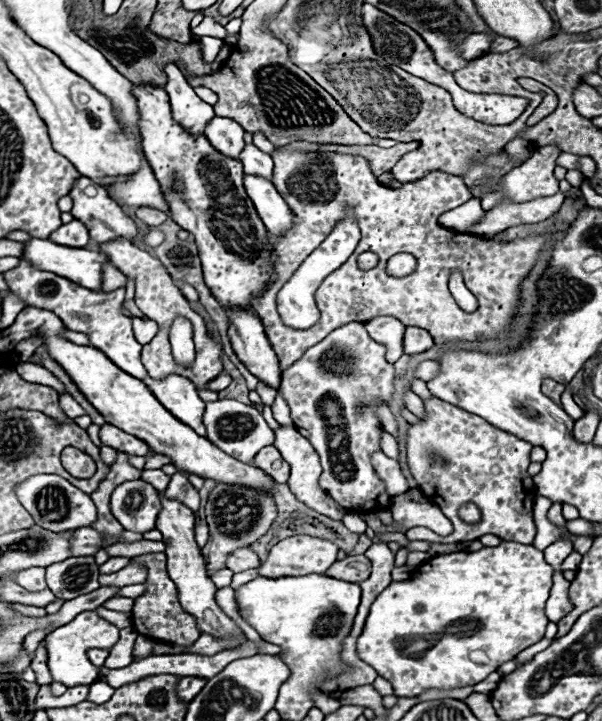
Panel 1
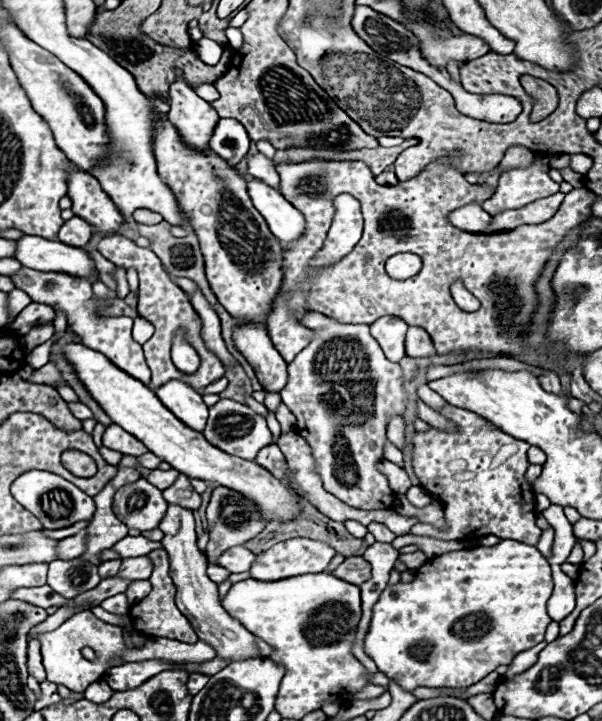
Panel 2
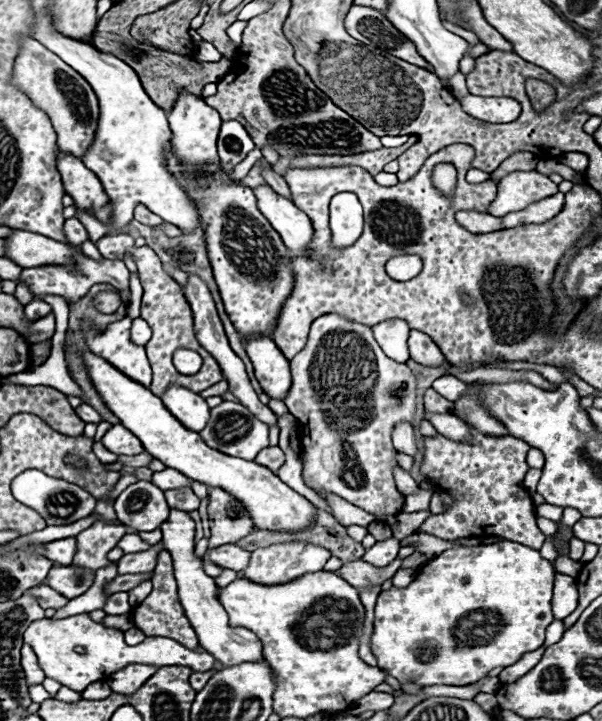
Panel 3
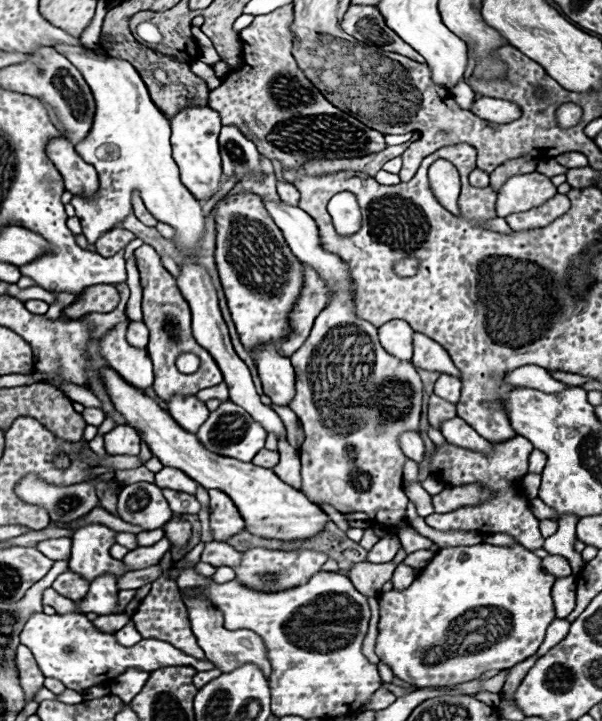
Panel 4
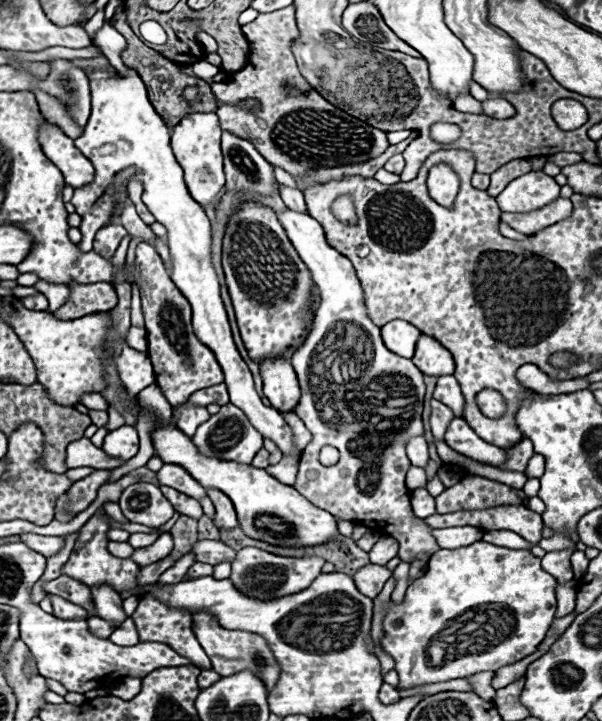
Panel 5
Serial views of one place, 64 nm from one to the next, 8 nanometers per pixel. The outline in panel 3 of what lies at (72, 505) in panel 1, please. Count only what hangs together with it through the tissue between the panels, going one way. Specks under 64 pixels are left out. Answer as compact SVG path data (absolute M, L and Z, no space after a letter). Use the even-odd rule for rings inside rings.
M28 470L28 472L22 472L16 482L12 482L12 494L18 502L38 510L46 524L52 526L62 526L62 524L72 524L80 518L86 518L94 512L94 506L96 506L96 498L92 494L88 494L84 488L76 486L76 484L70 484L70 482L64 482L64 480L54 480L54 478L48 478L44 472L38 472L38 470Z

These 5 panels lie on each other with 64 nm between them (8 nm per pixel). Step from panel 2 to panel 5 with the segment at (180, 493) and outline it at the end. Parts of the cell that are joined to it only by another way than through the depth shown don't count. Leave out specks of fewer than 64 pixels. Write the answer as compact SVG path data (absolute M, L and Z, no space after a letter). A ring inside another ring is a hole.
M160 486L160 490L162 490L162 494L172 502L172 506L174 506L176 512L200 520L200 516L202 516L202 506L200 506L198 500L188 498L186 494L180 494L178 490L172 490L170 486Z

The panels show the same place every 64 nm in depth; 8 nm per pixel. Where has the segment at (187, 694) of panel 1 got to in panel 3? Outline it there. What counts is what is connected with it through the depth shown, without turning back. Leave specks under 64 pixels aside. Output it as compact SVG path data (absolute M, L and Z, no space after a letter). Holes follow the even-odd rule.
M214 668L214 670L208 670L208 672L194 672L192 676L190 676L190 684L192 684L192 688L194 690L200 690L200 688L204 688L204 684L208 682L208 678L212 678L212 674L216 674L218 670Z

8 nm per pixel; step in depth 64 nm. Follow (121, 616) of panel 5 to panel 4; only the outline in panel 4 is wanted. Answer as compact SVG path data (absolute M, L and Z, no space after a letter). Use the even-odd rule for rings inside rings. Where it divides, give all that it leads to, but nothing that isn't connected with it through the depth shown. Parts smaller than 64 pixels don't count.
M104 574L96 578L90 584L88 596L76 604L82 614L94 612L98 616L110 616L110 614L122 614L118 608L118 588L116 588L116 578L110 574Z

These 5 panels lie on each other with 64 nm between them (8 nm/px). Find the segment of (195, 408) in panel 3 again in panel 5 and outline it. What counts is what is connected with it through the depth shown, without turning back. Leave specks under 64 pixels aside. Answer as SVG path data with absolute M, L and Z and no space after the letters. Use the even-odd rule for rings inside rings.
M190 404L176 406L176 408L174 408L174 416L176 416L178 428L180 428L186 436L192 436L192 434L196 432L196 428L210 418L210 414L208 414L206 408L198 408L198 406L190 406Z

